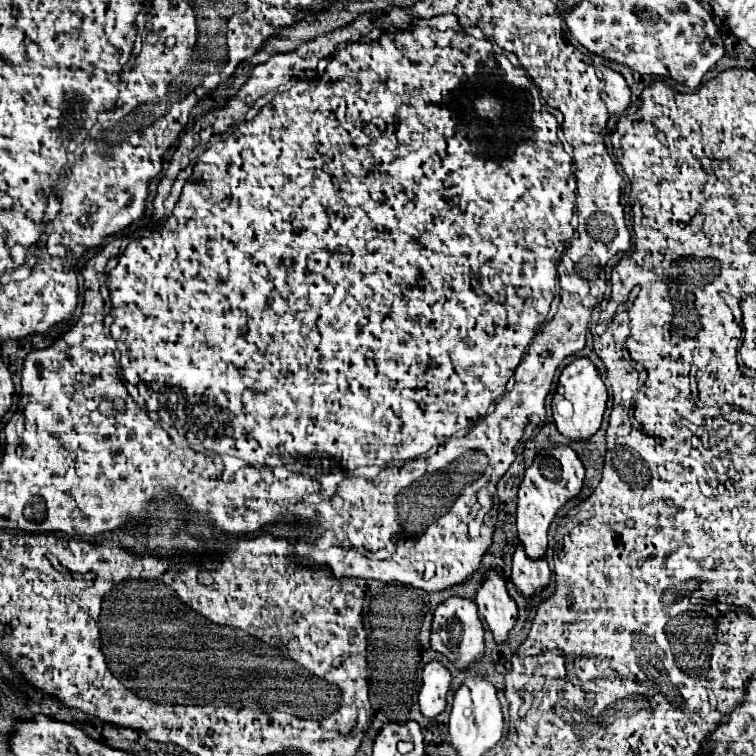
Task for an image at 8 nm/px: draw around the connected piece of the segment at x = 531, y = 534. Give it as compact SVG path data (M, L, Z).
M552 444L548 450L536 452L532 464L524 472L524 480L518 490L518 512L516 512L516 524L518 524L518 536L520 542L526 548L526 554L530 558L542 558L548 544L548 526L552 518L556 516L558 508L574 498L584 480L584 466L578 458L578 454L566 446L566 444Z

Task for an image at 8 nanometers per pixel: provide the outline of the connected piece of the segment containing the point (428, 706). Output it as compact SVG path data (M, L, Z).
M432 660L424 666L418 704L420 704L420 712L426 718L436 718L446 708L446 694L450 690L450 682L452 676L448 668L442 666L442 662Z

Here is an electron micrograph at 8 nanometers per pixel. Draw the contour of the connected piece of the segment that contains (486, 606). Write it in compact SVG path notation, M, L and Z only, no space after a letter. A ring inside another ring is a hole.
M488 570L484 574L484 582L476 594L476 604L478 612L486 618L494 640L502 644L518 618L518 608L512 596L508 594L506 580L500 578L496 570Z

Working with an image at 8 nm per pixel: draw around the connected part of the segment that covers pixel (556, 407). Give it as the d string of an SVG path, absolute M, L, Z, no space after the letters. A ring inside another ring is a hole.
M576 358L572 360L560 374L558 388L552 396L552 414L554 422L558 426L558 432L570 440L578 438L590 438L602 422L604 410L606 410L608 392L602 382L602 376L598 368L592 364L590 358Z

